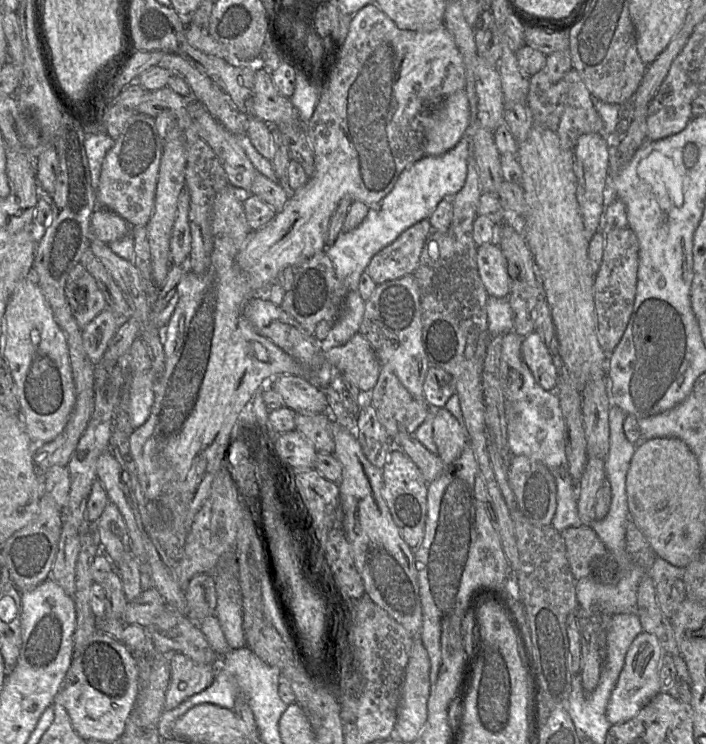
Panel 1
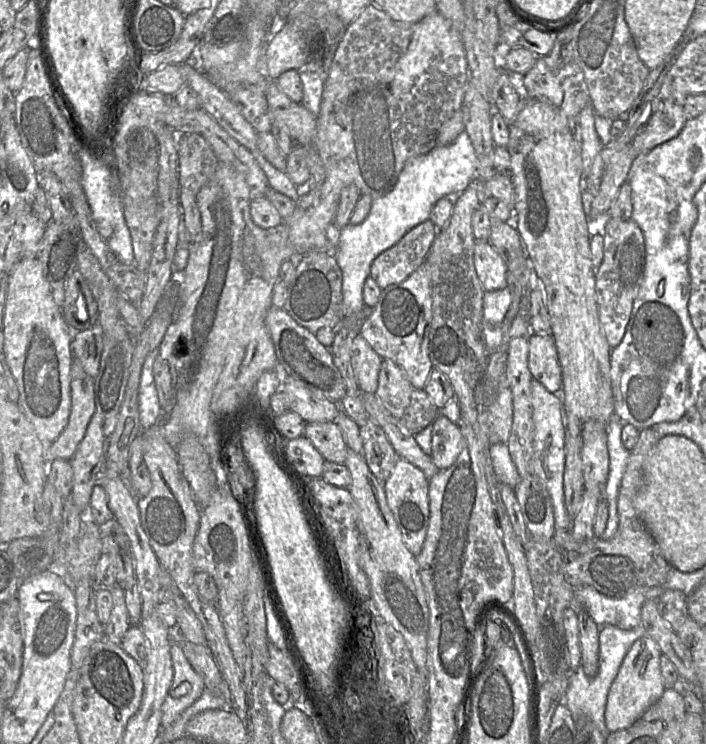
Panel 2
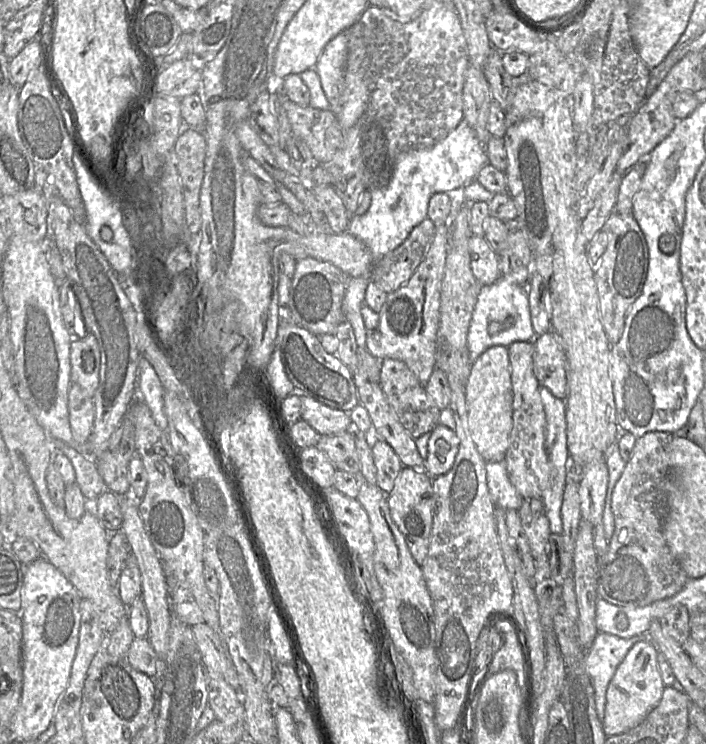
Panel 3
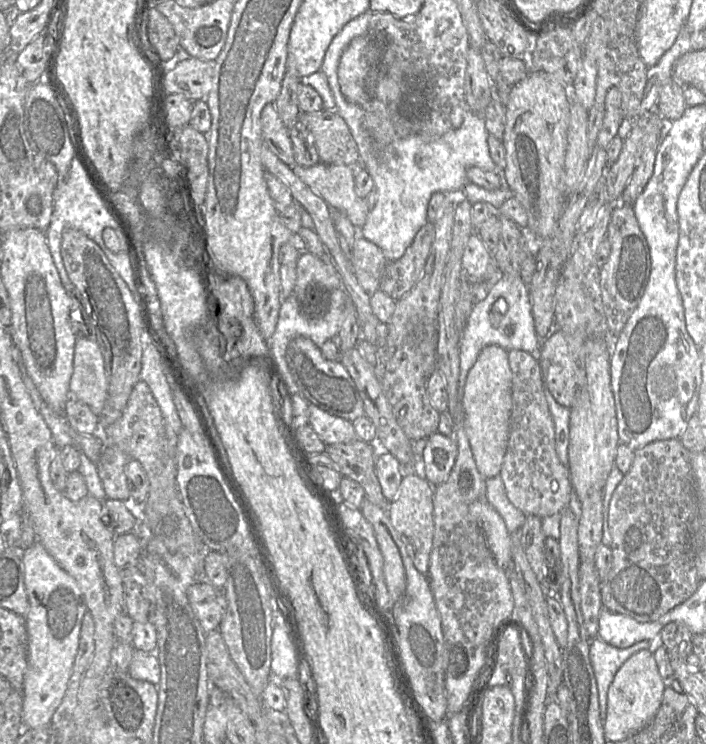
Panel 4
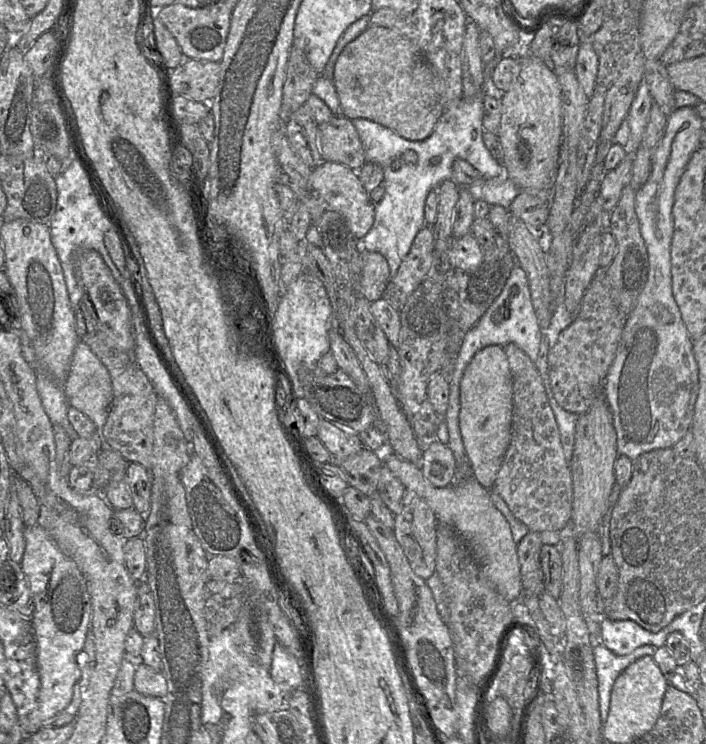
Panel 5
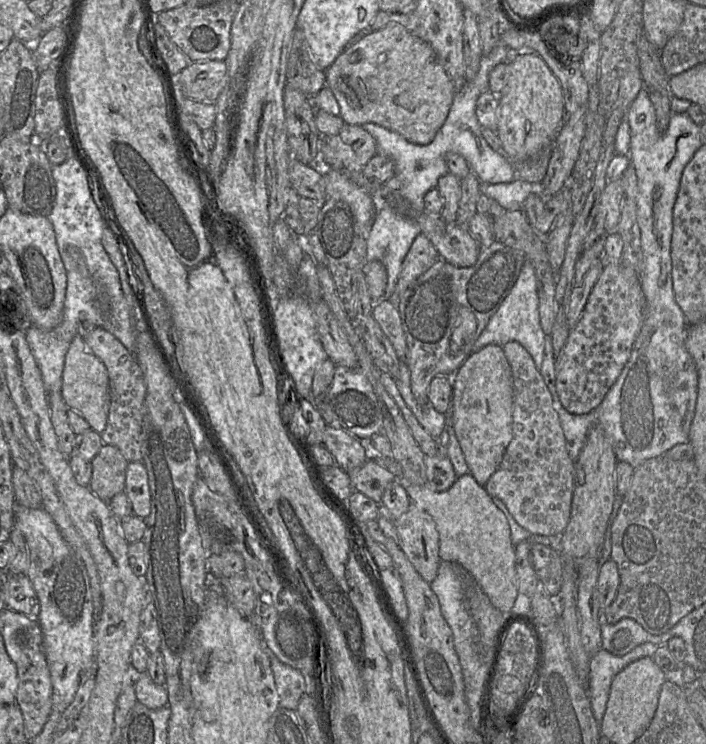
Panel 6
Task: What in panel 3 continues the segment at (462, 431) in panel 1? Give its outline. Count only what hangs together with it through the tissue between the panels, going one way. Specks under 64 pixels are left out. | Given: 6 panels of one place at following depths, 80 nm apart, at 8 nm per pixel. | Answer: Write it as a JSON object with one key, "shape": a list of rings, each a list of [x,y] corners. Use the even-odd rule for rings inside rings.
{"shape":[[[440,423],[434,427],[424,462],[424,470],[431,478],[446,474],[452,468],[459,444],[460,440],[455,431]]]}

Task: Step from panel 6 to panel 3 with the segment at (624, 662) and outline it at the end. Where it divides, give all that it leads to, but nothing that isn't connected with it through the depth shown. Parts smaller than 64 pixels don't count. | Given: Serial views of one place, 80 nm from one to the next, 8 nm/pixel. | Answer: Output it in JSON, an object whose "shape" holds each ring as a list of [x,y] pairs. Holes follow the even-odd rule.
{"shape":[[[648,631],[627,639],[598,632],[592,646],[586,651],[584,666],[593,682],[597,715],[602,723],[605,717],[609,683],[629,650],[637,642],[644,640],[651,641]]]}

